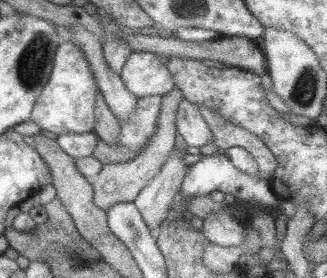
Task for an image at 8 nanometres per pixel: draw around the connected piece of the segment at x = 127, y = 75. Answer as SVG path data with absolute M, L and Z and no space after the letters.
M134 51L123 65L120 77L125 87L135 94L135 97L147 97L148 95L164 95L175 86L172 73L165 65L165 58L153 52Z

